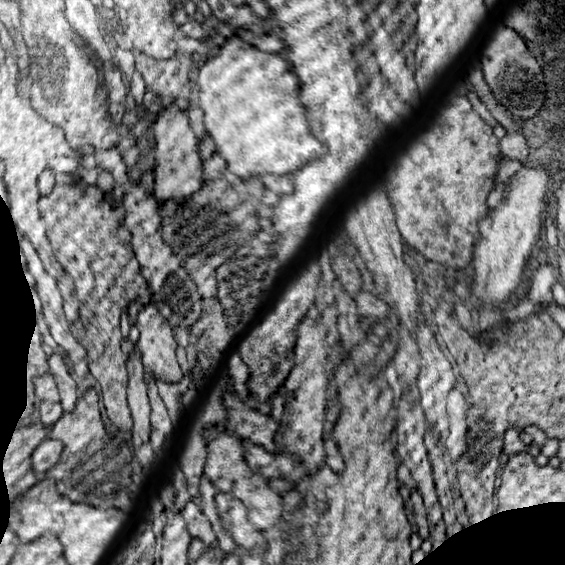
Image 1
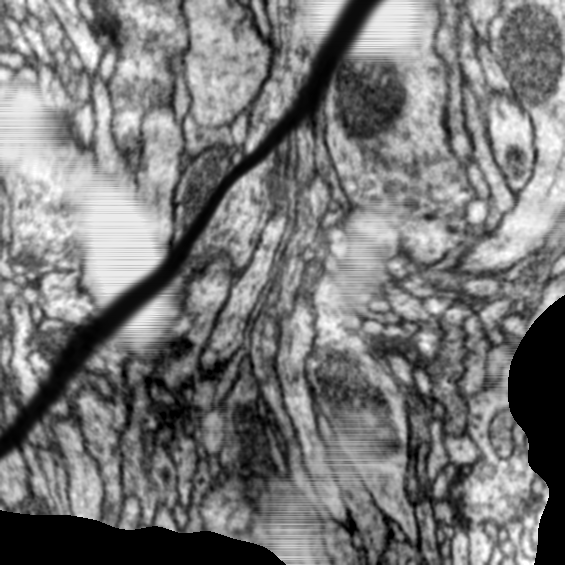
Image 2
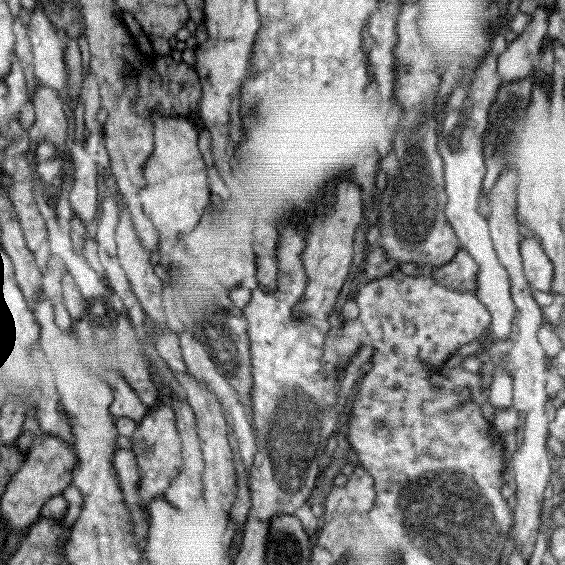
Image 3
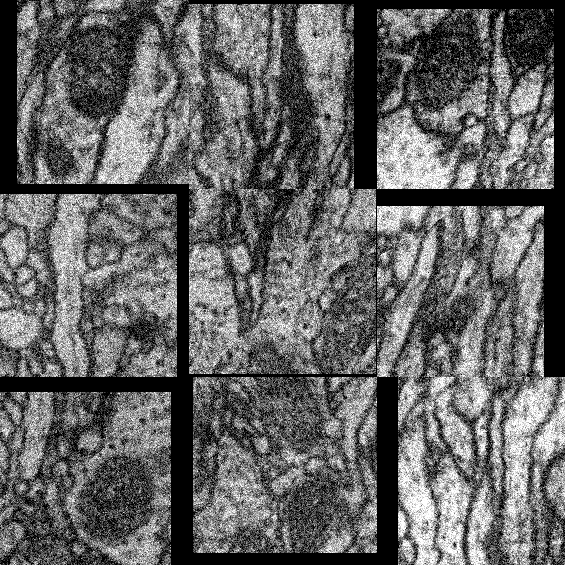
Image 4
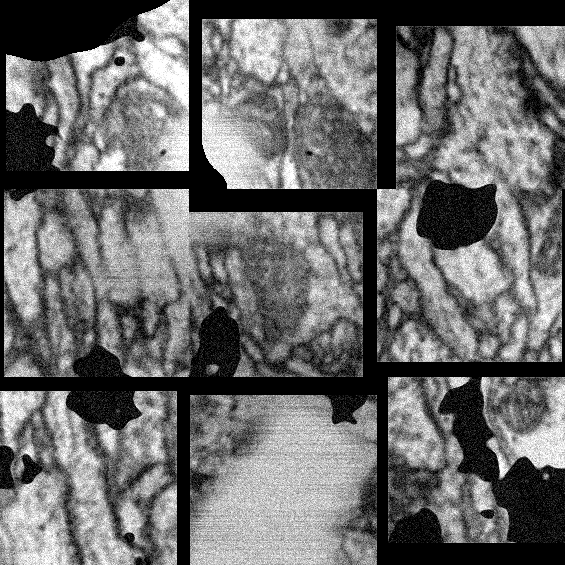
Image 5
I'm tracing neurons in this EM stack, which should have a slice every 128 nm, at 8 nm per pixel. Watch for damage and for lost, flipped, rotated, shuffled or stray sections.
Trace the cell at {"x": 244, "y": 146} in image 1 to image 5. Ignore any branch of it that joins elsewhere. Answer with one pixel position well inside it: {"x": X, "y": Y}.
{"x": 555, "y": 425}

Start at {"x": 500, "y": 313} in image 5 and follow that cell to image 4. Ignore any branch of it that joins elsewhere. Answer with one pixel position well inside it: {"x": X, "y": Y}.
{"x": 106, "y": 225}

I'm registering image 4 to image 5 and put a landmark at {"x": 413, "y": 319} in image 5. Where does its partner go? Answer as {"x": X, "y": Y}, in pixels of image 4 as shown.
{"x": 202, "y": 240}

